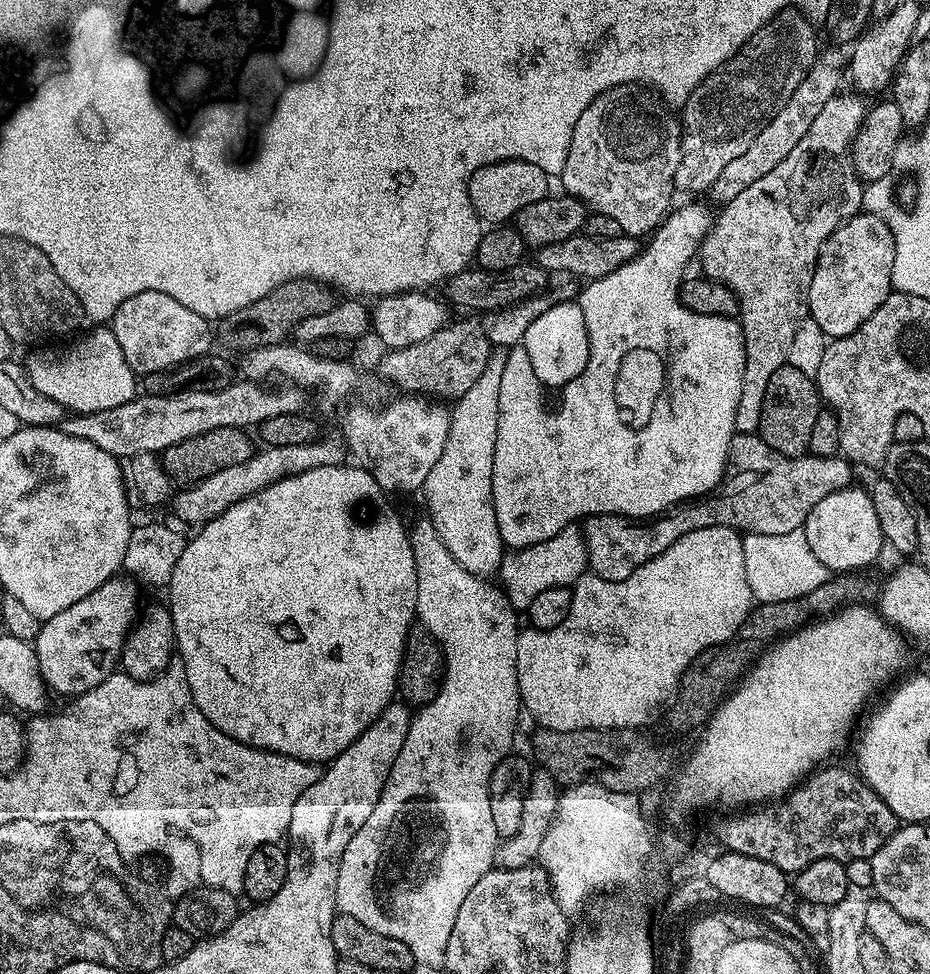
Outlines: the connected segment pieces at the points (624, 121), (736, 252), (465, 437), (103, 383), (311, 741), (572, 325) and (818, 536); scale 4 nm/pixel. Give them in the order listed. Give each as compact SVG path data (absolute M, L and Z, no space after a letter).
M620 84L594 98L594 102L582 110L578 126L574 126L570 150L566 154L566 166L558 177L559 183L564 183L563 191L569 196L576 196L592 212L601 212L606 214L606 218L614 218L623 235L647 237L660 227L661 220L668 215L672 192L677 191L681 121L675 115L672 117L672 112L673 109L657 93L644 86Z
M847 90L841 91L834 98L830 98L830 102L826 102L826 106L822 106L821 112L814 117L814 123L810 125L810 130L806 130L806 134L800 139L798 146L794 146L794 150L790 150L790 154L786 154L786 158L782 158L782 162L778 162L778 166L774 166L774 170L770 170L770 174L766 174L762 178L758 178L758 182L746 186L746 190L742 190L742 194L738 194L738 198L734 198L719 209L720 212L712 221L711 230L708 231L704 241L700 243L698 264L704 267L701 268L703 275L725 284L735 294L740 307L738 323L740 331L744 333L744 373L742 374L742 394L738 398L738 410L734 414L737 433L759 433L760 423L762 422L762 398L766 398L766 386L770 382L770 377L774 375L774 370L778 370L783 364L788 363L794 334L797 333L799 324L808 316L808 291L810 290L810 282L814 278L818 254L822 250L826 238L830 238L830 234L834 234L834 230L838 230L840 224L844 224L850 217L857 215L864 207L864 184L860 177L856 175L851 154L852 143L858 134L862 113L866 108L864 100L863 95L852 90L849 90L849 92Z
M503 359L489 360L474 386L451 405L449 432L452 444L446 444L448 452L442 450L444 460L438 458L436 513L430 516L431 520L440 520L438 534L444 532L442 542L448 540L446 550L454 554L467 572L485 578L493 575L492 560L496 560L496 536L492 536L494 506L488 508L488 464L494 466L496 443L492 436L498 438L498 389L502 383L503 365Z
M96 326L89 336L84 336L81 340L76 340L73 344L64 344L61 348L52 348L56 346L44 346L39 350L41 352L36 352L33 354L29 360L26 360L26 371L28 373L28 377L30 378L30 382L34 386L34 390L38 390L38 394L46 394L46 398L54 398L54 402L58 402L63 406L65 410L72 414L83 414L86 412L101 412L102 410L110 410L111 408L116 408L119 404L124 404L130 399L133 399L134 391L132 392L132 379L134 379L134 373L132 371L132 367L126 362L126 358L122 354L122 350L118 346L118 338L114 338L114 334L112 333L111 327L108 326Z
M342 463L338 466L318 466L314 470L306 470L297 476L287 476L286 479L280 480L277 484L271 484L269 488L263 488L261 492L246 497L242 502L231 504L218 518L214 518L209 524L203 525L197 531L200 533L196 537L191 537L187 541L185 549L182 550L182 556L178 558L177 565L174 566L173 576L166 585L166 592L168 592L166 606L172 612L174 634L176 635L176 652L178 653L180 663L184 665L184 682L188 685L188 693L191 694L192 701L196 703L198 710L202 710L205 718L215 728L222 730L222 734L226 734L238 742L248 744L251 748L262 748L265 752L279 752L281 756L307 760L310 764L323 765L325 762L333 760L338 754L342 754L376 721L378 714L382 714L384 707L393 703L400 683L400 663L404 661L404 647L408 641L408 631L410 631L414 621L417 619L418 574L416 573L416 559L414 558L409 529L406 527L406 524L404 528L399 514L388 505L389 497L384 489L378 486L378 482L374 482L372 473L359 466L348 467L347 463Z
M578 298L564 300L561 304L550 303L549 309L534 318L526 330L522 346L528 355L528 368L534 370L535 376L548 382L582 379L576 374L584 370L591 361L591 335L589 333L589 316L584 313L582 302Z
M849 486L834 494L826 494L806 518L803 530L815 558L832 574L852 574L864 570L880 556L885 547L884 535L878 526L878 514L874 514L874 502L862 487Z

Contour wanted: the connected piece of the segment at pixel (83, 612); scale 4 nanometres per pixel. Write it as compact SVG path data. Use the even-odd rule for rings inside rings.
M113 578L107 580L98 590L86 594L82 602L74 602L74 606L66 606L66 610L54 614L54 618L43 621L40 632L36 635L34 649L36 652L36 664L40 668L40 674L44 677L44 683L49 689L61 692L64 696L79 698L94 686L117 671L120 662L120 651L124 649L124 639L128 637L138 620L138 608L136 612L136 585L132 578Z

